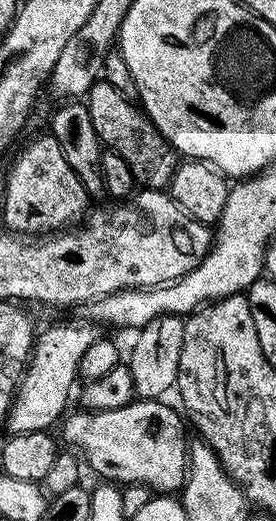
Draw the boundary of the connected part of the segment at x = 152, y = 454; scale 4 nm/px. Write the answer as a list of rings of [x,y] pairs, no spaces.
[[[137,398],[124,407],[109,411],[80,409],[77,415],[69,414],[63,420],[64,439],[69,448],[82,456],[87,470],[89,467],[97,471],[101,480],[116,485],[141,483],[144,487],[153,487],[156,493],[179,492],[188,474],[190,439],[184,436],[185,420],[181,412],[176,412],[166,402]]]

